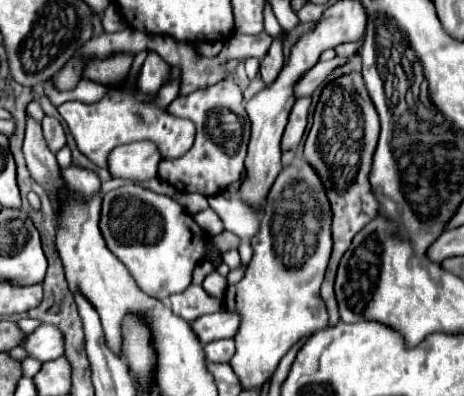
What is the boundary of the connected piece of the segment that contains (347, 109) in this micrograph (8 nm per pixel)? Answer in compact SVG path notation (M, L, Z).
M360 73L344 75L324 87L320 101L316 105L316 111L314 111L312 129L304 143L304 157L308 163L314 165L314 169L322 177L328 191L330 205L332 205L332 213L334 213L334 219L332 219L334 251L328 263L326 279L322 283L322 299L328 307L330 325L336 325L340 321L338 305L334 297L334 277L336 277L338 261L350 247L352 237L366 225L366 221L372 221L378 213L378 201L372 195L372 187L368 183L368 173L372 167L378 133L380 133L378 113L368 97L368 91L364 87L364 79Z

